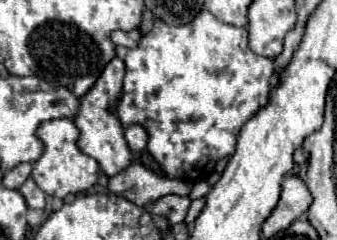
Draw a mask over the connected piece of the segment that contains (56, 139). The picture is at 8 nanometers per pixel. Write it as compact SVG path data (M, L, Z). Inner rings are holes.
M57 119L57 121L47 121L43 123L39 129L37 129L37 135L39 139L43 141L45 145L45 153L43 157L33 165L33 173L31 177L35 179L35 183L39 185L39 189L43 189L47 195L51 197L59 197L59 199L65 199L67 195L77 195L77 193L83 193L87 189L91 189L99 175L101 175L101 169L99 169L99 163L85 155L79 147L77 147L77 141L79 141L79 127L73 123L73 119Z

